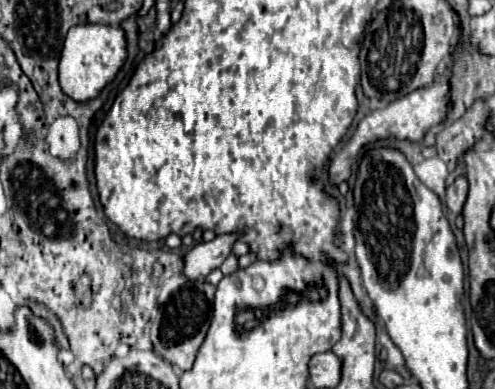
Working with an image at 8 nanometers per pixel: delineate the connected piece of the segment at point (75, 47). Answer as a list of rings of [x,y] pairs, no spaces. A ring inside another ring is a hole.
[[[76,25],[68,31],[60,57],[60,87],[74,101],[98,97],[100,89],[112,81],[126,59],[126,37],[120,27],[112,25]]]

